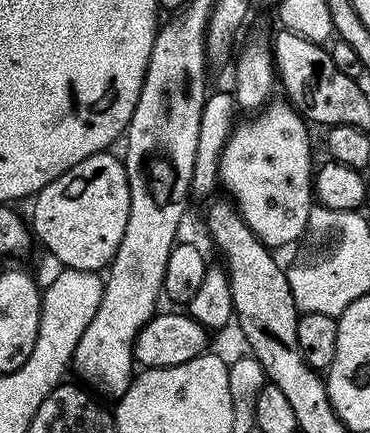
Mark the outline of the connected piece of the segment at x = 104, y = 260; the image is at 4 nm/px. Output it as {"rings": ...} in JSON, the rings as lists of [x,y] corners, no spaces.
{"rings":[[[112,153],[91,155],[47,183],[34,196],[33,235],[63,262],[64,268],[102,272],[115,258],[129,221],[129,181],[124,160]]]}

